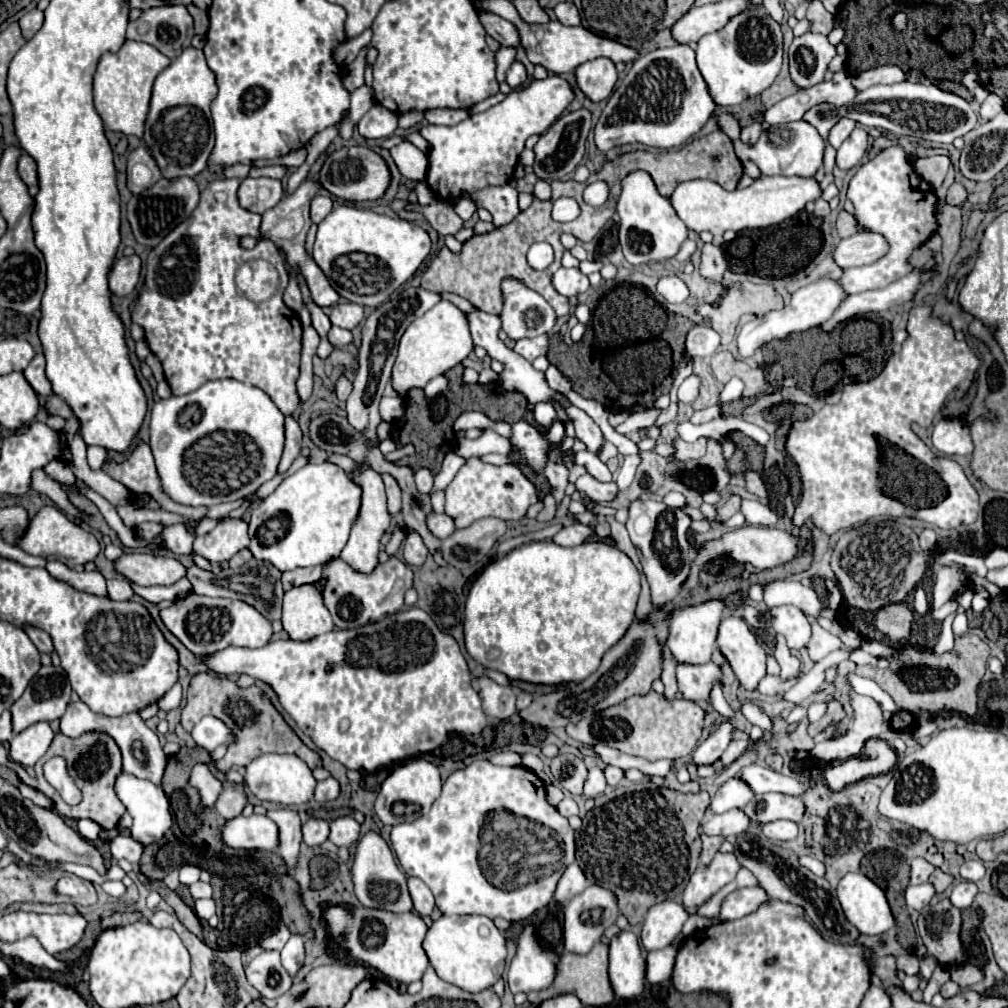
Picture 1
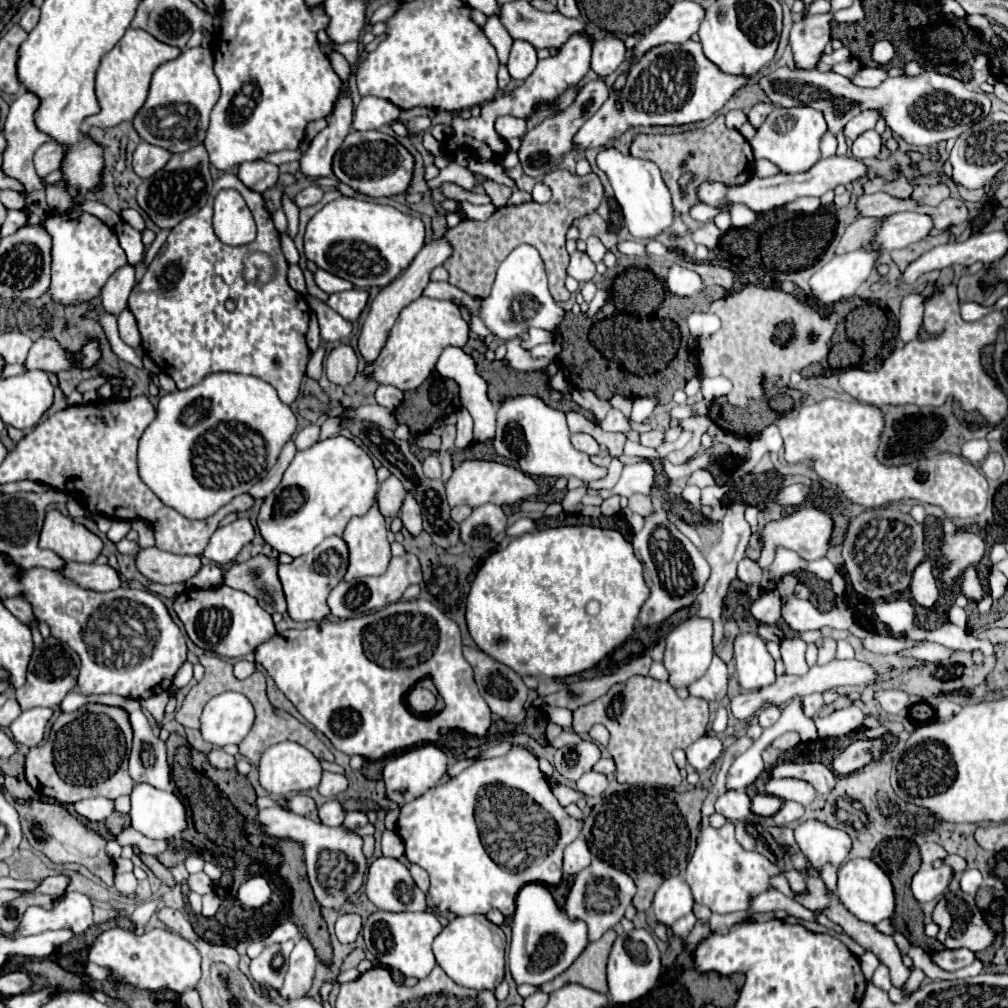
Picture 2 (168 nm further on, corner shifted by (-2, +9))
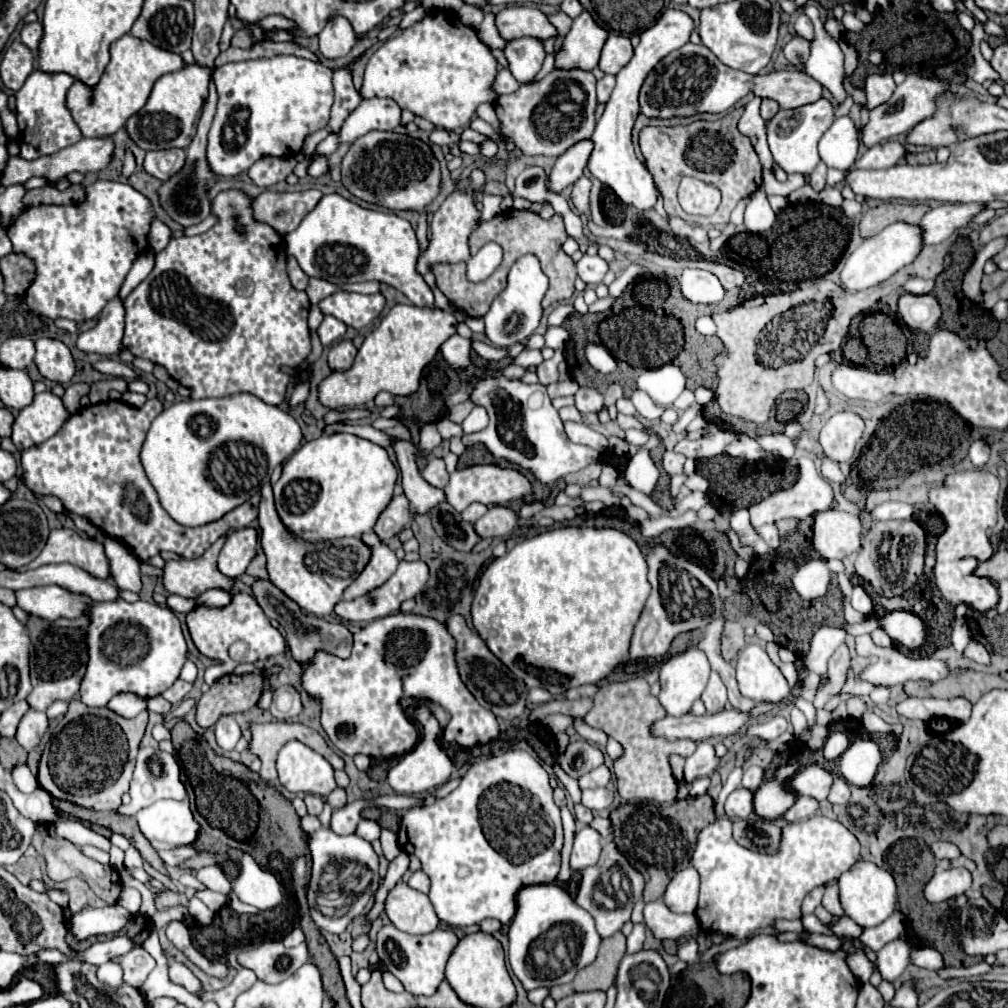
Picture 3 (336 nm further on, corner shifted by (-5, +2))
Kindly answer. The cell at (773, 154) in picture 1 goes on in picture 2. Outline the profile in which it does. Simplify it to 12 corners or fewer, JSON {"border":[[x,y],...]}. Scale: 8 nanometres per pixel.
{"border":[[775,106],[749,140],[781,172],[809,170],[823,114]]}

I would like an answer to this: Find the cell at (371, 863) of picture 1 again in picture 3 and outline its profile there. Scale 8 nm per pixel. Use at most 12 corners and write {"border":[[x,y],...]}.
{"border":[[398,881],[386,899],[390,921],[410,935],[438,929],[428,895]]}

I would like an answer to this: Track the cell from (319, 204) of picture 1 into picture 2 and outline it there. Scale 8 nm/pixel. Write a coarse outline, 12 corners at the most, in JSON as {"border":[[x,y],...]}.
{"border":[[309,186],[295,196],[299,208],[321,202],[323,192],[319,186]]}

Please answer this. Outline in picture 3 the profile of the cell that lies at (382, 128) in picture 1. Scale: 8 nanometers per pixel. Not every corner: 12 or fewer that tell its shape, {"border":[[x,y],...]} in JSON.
{"border":[[362,99],[338,133],[316,147],[330,157],[342,143],[370,131],[394,131],[400,107],[394,99]]}

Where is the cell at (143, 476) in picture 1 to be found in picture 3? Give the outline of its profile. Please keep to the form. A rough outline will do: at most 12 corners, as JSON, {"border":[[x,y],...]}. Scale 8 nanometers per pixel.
{"border":[[158,399],[74,413],[22,451],[30,491],[140,561],[200,557],[258,517],[260,495],[178,525],[140,463]]}

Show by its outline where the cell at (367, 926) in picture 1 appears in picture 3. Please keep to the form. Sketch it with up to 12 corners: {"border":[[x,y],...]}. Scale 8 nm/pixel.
{"border":[[386,925],[376,951],[408,993],[430,997],[460,939]]}

